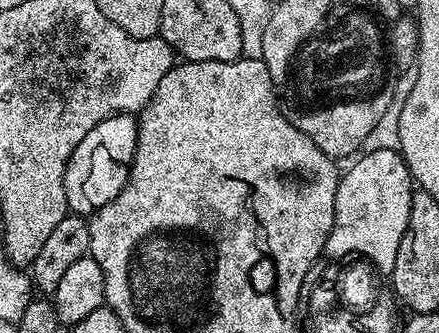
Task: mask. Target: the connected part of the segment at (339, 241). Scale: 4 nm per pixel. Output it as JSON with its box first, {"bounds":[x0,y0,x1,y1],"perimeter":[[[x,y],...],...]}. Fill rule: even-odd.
{"bounds":[325,151,415,276],"perimeter":[[[364,151],[357,160],[346,174],[344,171],[340,175],[335,220],[331,236],[327,236],[325,254],[333,258],[362,254],[379,273],[389,276],[395,268],[395,256],[399,256],[403,232],[407,232],[415,183],[405,157],[395,151]]]}

